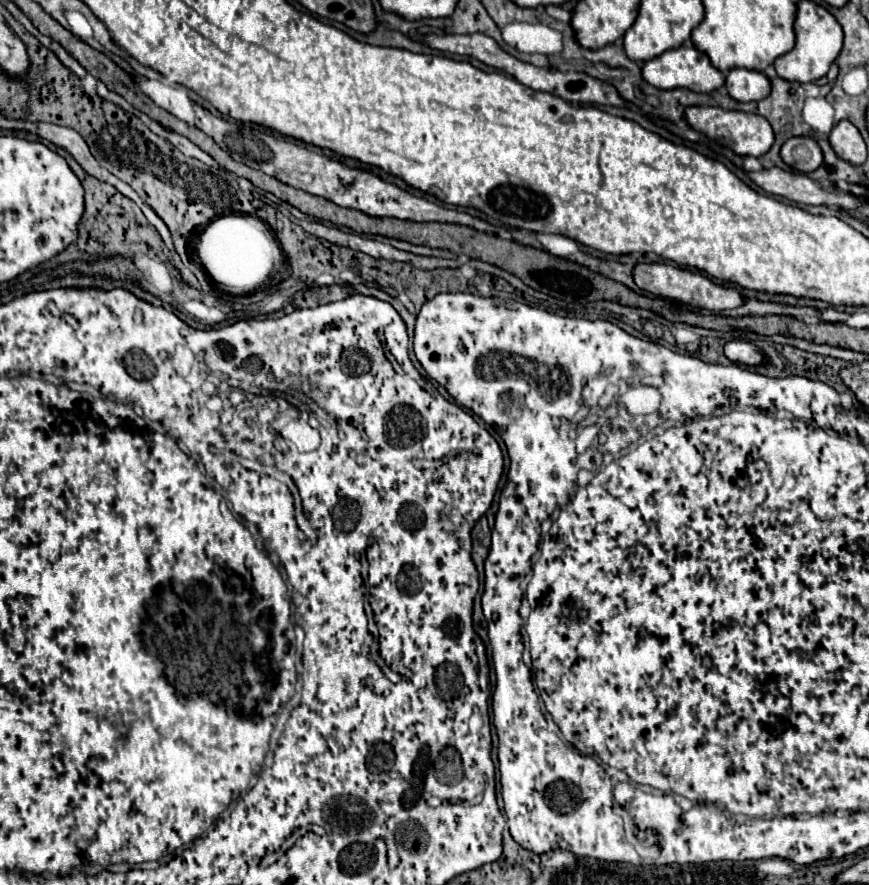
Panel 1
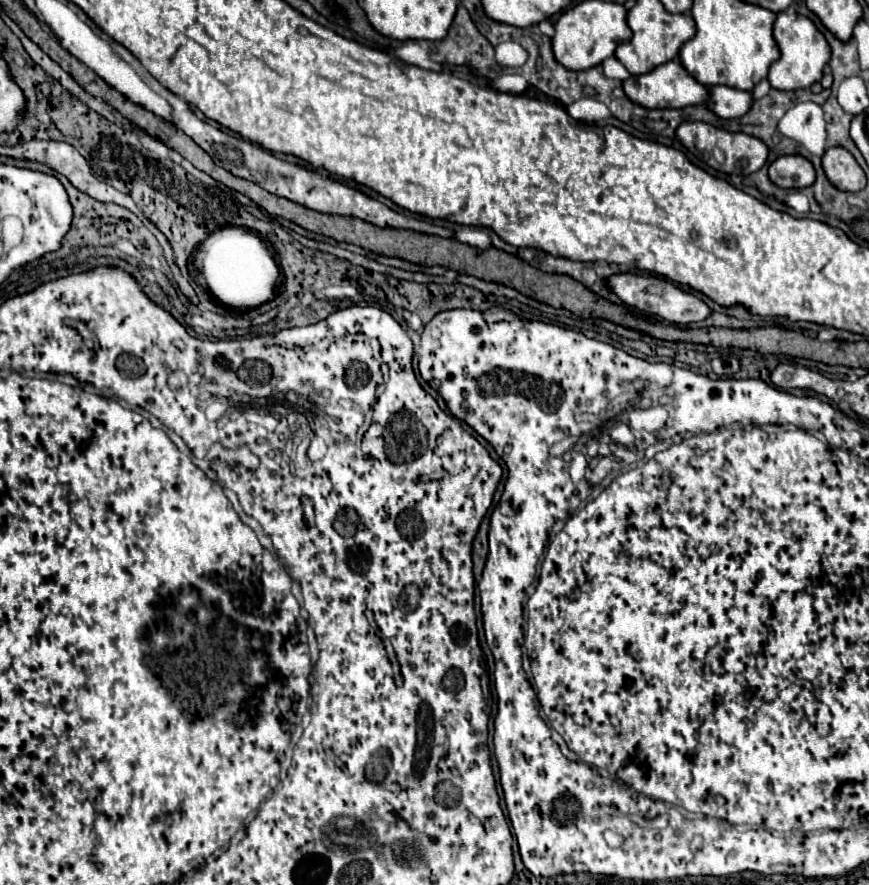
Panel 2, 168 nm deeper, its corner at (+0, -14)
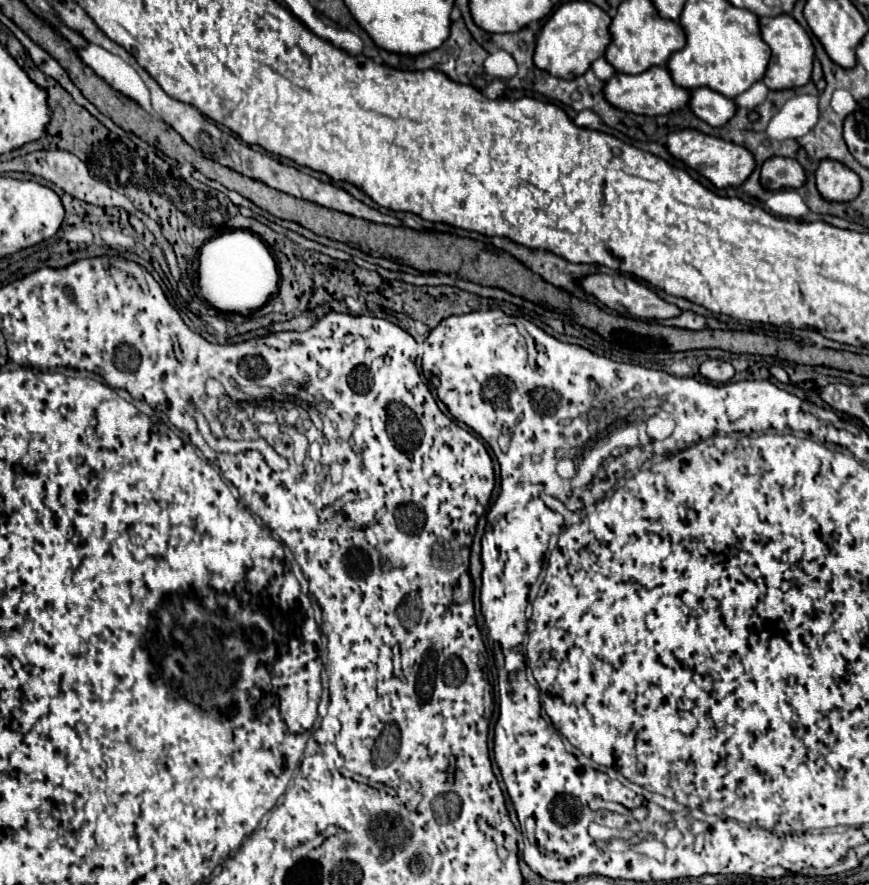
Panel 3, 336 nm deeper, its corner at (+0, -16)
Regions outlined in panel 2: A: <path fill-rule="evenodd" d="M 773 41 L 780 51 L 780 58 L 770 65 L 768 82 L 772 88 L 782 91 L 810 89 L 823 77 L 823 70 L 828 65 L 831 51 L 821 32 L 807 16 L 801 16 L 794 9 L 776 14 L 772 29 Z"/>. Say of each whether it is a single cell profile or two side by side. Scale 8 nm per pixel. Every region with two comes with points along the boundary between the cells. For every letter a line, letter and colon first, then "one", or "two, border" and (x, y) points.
A: one

